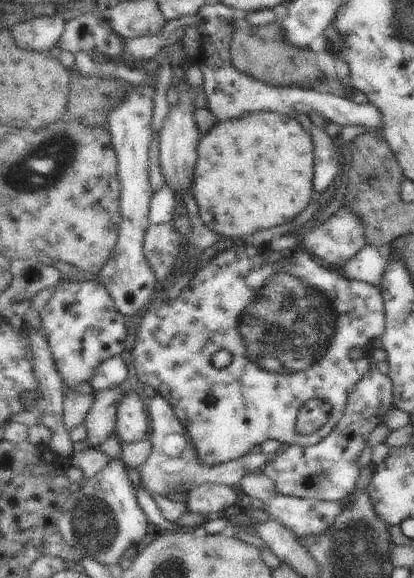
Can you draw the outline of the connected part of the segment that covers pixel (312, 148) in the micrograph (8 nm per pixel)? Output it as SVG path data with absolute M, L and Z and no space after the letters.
M264 111L234 118L216 125L203 136L199 146L192 194L200 202L200 219L212 230L228 234L235 240L274 230L294 222L316 198L316 146L314 137L290 115Z

